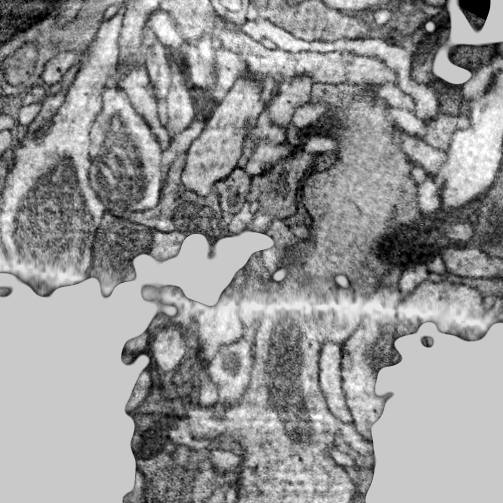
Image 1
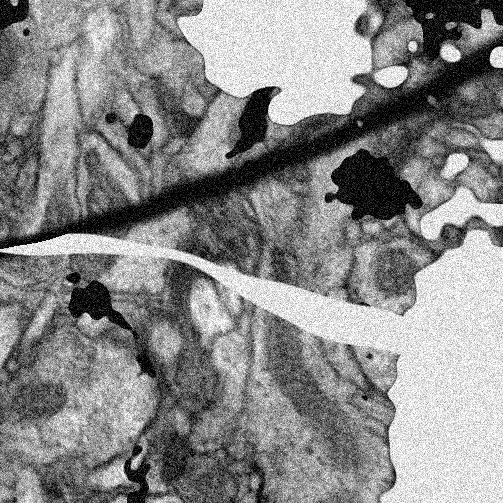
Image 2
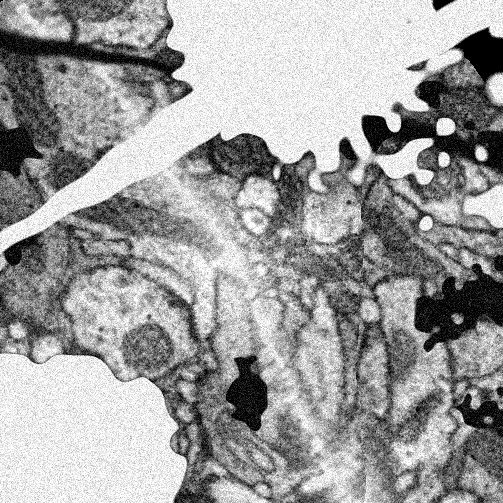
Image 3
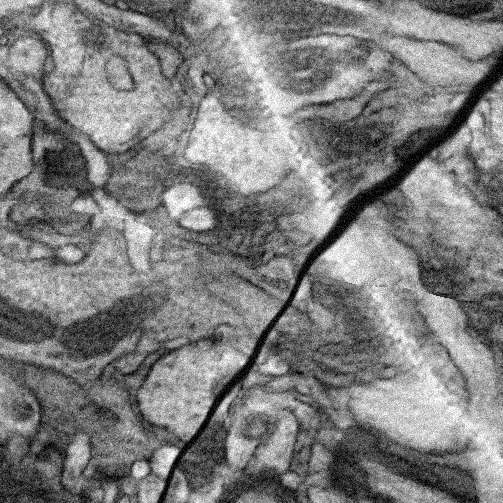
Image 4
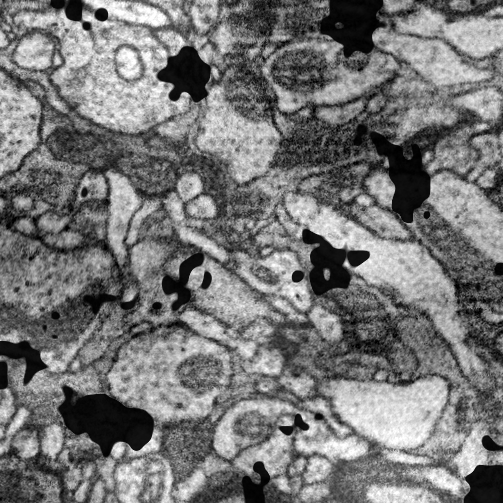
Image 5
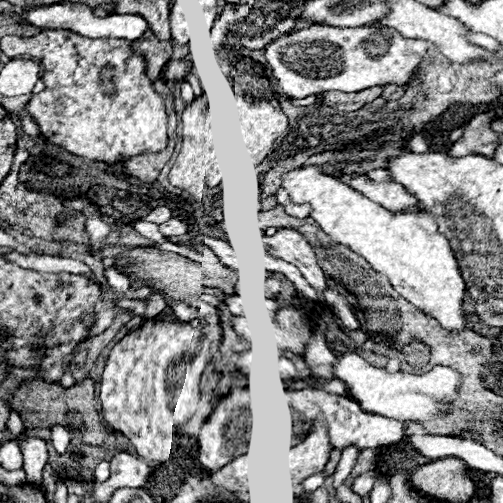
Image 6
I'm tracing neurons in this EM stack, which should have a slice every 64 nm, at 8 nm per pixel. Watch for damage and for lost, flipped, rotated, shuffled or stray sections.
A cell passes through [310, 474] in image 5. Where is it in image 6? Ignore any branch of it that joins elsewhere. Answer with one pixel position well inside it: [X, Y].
[350, 457]

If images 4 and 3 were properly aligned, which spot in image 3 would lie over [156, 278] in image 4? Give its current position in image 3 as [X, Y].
[183, 216]

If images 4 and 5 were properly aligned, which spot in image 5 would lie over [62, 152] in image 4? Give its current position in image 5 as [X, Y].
[72, 132]

